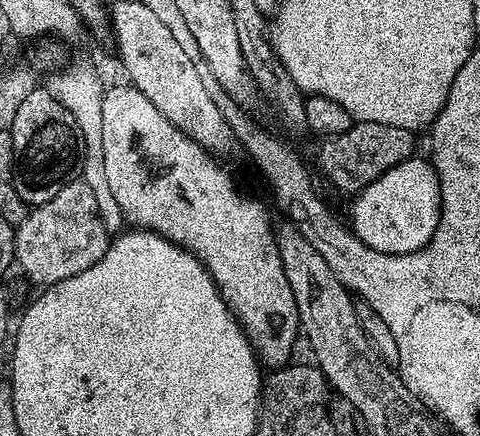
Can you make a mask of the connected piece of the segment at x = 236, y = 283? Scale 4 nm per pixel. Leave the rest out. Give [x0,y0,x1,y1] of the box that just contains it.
[101,84,301,368]

